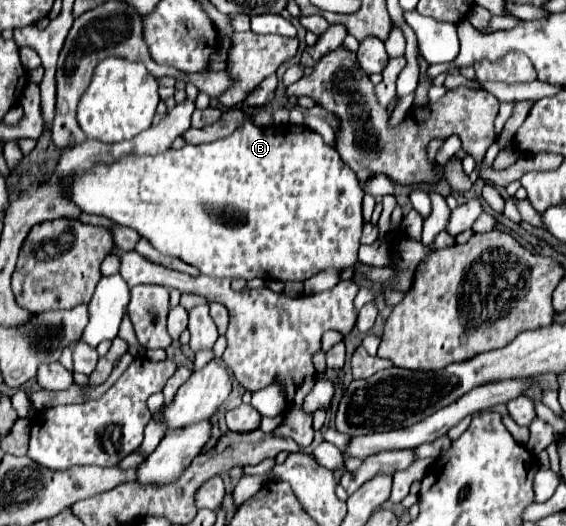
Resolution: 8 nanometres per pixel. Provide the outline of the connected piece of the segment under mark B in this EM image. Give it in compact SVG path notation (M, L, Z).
M245 113L245 121L225 139L213 141L213 143L205 143L205 145L185 145L177 151L165 151L161 155L155 157L137 157L137 155L129 155L129 157L121 157L119 161L113 161L111 165L103 165L97 163L93 169L89 171L73 171L67 177L59 177L57 181L67 179L67 195L69 199L83 211L83 213L91 213L91 215L103 215L123 227L131 227L135 229L141 237L145 237L147 241L151 241L151 245L161 251L163 255L171 255L177 257L193 267L197 267L203 275L209 277L217 277L217 279L255 279L261 277L265 281L305 281L309 277L313 277L319 271L325 271L329 267L337 267L337 269L347 269L351 265L355 265L357 261L357 251L359 251L359 237L361 237L361 229L363 229L363 217L361 217L361 201L363 201L363 189L355 177L355 173L351 171L349 165L345 165L339 159L339 153L335 151L335 147L327 145L323 141L323 137L303 125L269 125L269 127L257 127L251 119L251 113Z

